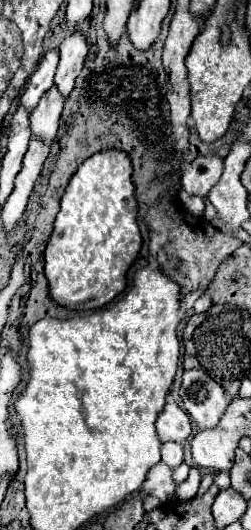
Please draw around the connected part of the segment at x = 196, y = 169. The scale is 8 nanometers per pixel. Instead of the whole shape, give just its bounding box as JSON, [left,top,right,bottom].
[181,155,223,197]

